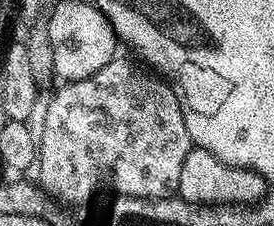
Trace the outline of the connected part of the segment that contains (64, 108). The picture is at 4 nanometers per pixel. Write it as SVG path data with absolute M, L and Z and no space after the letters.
M113 58L98 74L90 74L90 78L61 83L44 108L40 132L38 128L38 183L61 205L87 205L87 200L103 188L116 192L112 194L117 197L138 200L166 200L179 193L182 166L194 145L190 130L186 130L186 118L176 91L167 80L145 70L139 63L120 59Z

